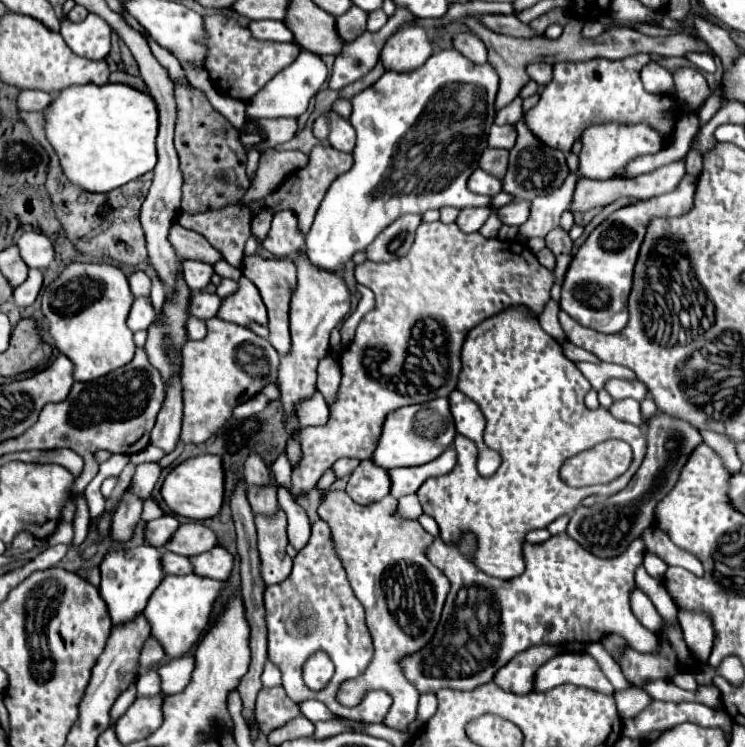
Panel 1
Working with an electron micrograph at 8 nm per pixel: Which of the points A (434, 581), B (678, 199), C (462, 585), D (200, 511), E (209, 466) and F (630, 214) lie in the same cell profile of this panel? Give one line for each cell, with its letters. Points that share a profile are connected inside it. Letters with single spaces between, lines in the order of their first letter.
A
B F
C
D E

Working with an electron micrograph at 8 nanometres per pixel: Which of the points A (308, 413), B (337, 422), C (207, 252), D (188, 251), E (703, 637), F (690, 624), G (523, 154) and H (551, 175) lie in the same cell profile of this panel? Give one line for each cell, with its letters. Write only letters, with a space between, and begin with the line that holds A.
A
B
C D
E F
G H

